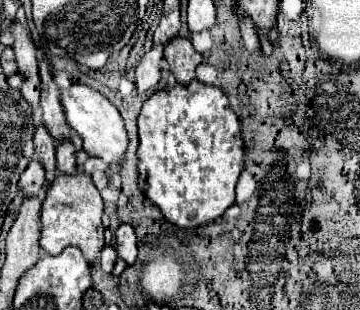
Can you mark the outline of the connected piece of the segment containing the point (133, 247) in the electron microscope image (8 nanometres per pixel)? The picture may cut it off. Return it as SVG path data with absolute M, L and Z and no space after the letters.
M121 224L115 232L115 250L117 256L127 262L133 264L137 258L137 238L135 238L135 230L131 224Z

